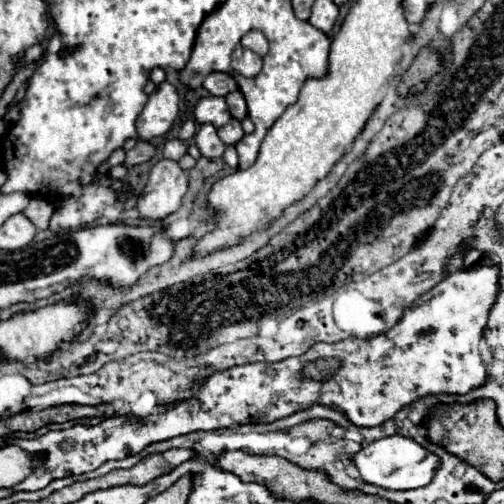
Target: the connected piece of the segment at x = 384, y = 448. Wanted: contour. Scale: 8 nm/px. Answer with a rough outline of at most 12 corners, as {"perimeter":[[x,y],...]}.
{"perimeter":[[406,436],[374,440],[352,456],[364,482],[412,490],[440,458]]}

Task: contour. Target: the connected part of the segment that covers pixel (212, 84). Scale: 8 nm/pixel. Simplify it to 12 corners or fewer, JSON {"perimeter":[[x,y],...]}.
{"perimeter":[[212,72],[202,86],[212,96],[226,96],[238,90],[226,72]]}

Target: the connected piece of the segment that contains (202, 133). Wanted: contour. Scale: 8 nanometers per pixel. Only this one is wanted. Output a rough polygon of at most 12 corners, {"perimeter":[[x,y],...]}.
{"perimeter":[[200,124],[194,138],[202,156],[222,156],[226,144],[212,124]]}

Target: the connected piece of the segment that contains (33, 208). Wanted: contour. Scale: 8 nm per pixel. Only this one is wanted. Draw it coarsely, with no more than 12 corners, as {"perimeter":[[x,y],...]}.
{"perimeter":[[34,196],[22,212],[38,230],[46,230],[54,204]]}

